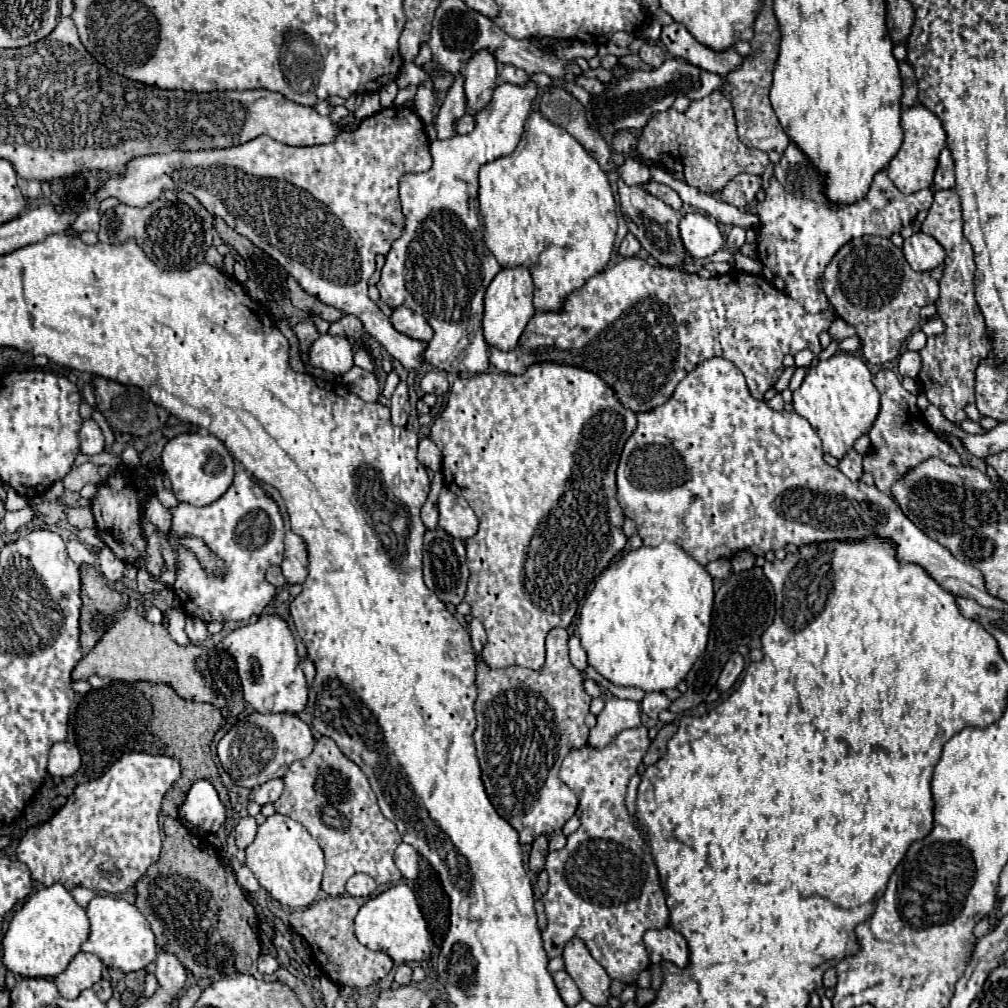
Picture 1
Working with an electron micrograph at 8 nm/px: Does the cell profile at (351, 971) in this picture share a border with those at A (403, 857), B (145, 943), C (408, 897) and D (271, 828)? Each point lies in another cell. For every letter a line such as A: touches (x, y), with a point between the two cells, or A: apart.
A: apart
B: apart
C: touches (364, 944)
D: touches (302, 907)

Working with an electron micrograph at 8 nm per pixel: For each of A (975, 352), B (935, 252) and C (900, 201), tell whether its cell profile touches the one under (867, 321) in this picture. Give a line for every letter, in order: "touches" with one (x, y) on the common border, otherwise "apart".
A: touches (939, 292)
B: touches (909, 264)
C: touches (836, 253)

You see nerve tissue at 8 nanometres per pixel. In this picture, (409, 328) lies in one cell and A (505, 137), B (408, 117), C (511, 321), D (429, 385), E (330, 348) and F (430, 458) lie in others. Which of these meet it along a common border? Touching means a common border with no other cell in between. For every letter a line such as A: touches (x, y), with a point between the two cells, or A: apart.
A: touches (422, 316)
B: touches (404, 333)
C: apart
D: apart
E: apart
F: apart

